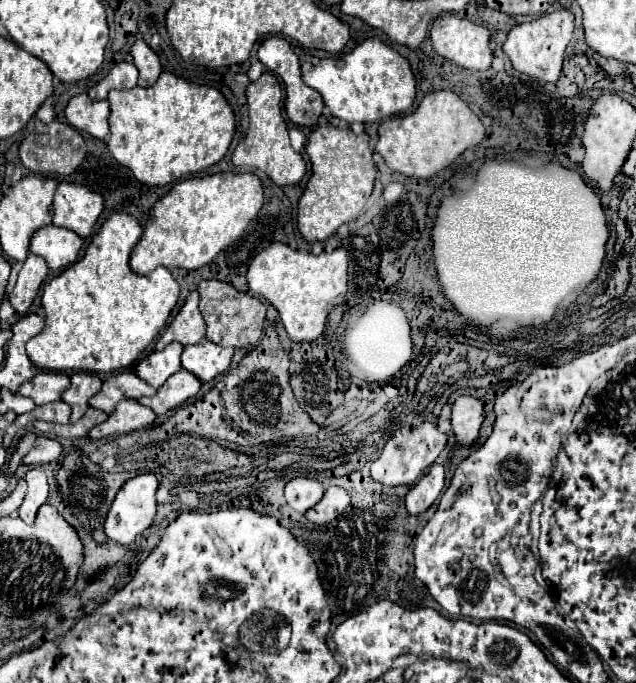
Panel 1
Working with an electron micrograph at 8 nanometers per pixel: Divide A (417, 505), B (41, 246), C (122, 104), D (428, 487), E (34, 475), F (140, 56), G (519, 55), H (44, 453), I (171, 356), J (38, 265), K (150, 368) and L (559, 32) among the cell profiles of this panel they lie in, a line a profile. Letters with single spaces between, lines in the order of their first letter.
A D
B
C
E
F
G L
H
I K
J

